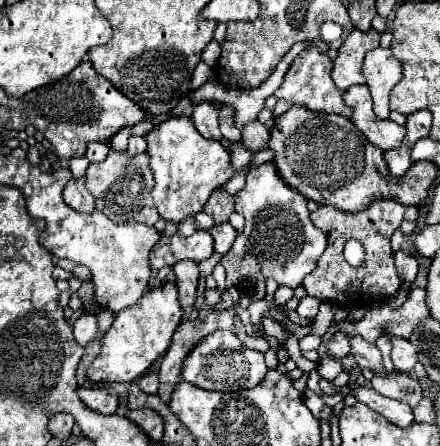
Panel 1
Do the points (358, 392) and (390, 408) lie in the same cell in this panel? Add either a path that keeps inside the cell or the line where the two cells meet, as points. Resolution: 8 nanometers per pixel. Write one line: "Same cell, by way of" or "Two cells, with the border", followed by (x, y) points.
Same cell, by way of (375, 397)

